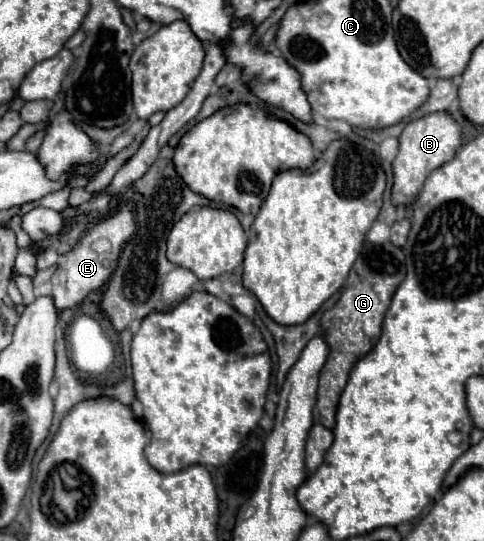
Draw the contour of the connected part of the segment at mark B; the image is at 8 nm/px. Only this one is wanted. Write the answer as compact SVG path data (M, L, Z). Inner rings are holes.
M432 113L432 115L426 115L422 119L408 123L400 135L400 151L392 163L392 175L394 175L392 203L410 205L420 193L426 177L434 169L448 163L456 155L460 143L462 143L460 125L448 113Z

